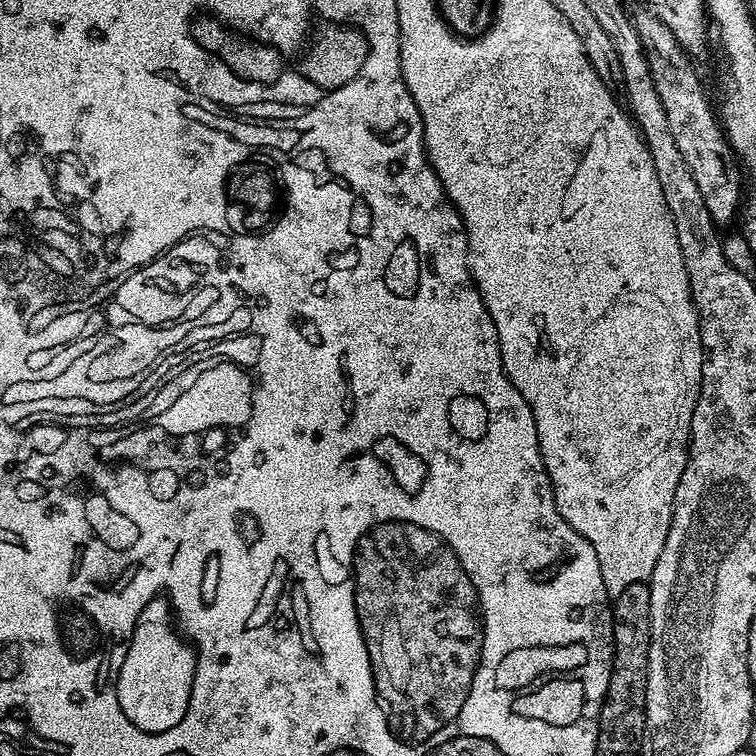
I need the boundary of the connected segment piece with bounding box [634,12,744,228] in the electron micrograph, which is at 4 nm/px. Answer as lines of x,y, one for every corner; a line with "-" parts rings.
652,12
635,17
634,23
645,43
651,76
654,78
655,89
658,90
663,109
666,110
674,144
681,151
682,158
685,159
686,166
689,167
690,174
702,193
711,220
717,227
724,228
733,222
735,216
737,219
744,198
744,184
735,153
728,144
713,105
712,108
710,106
694,68
696,66
674,38
673,32

